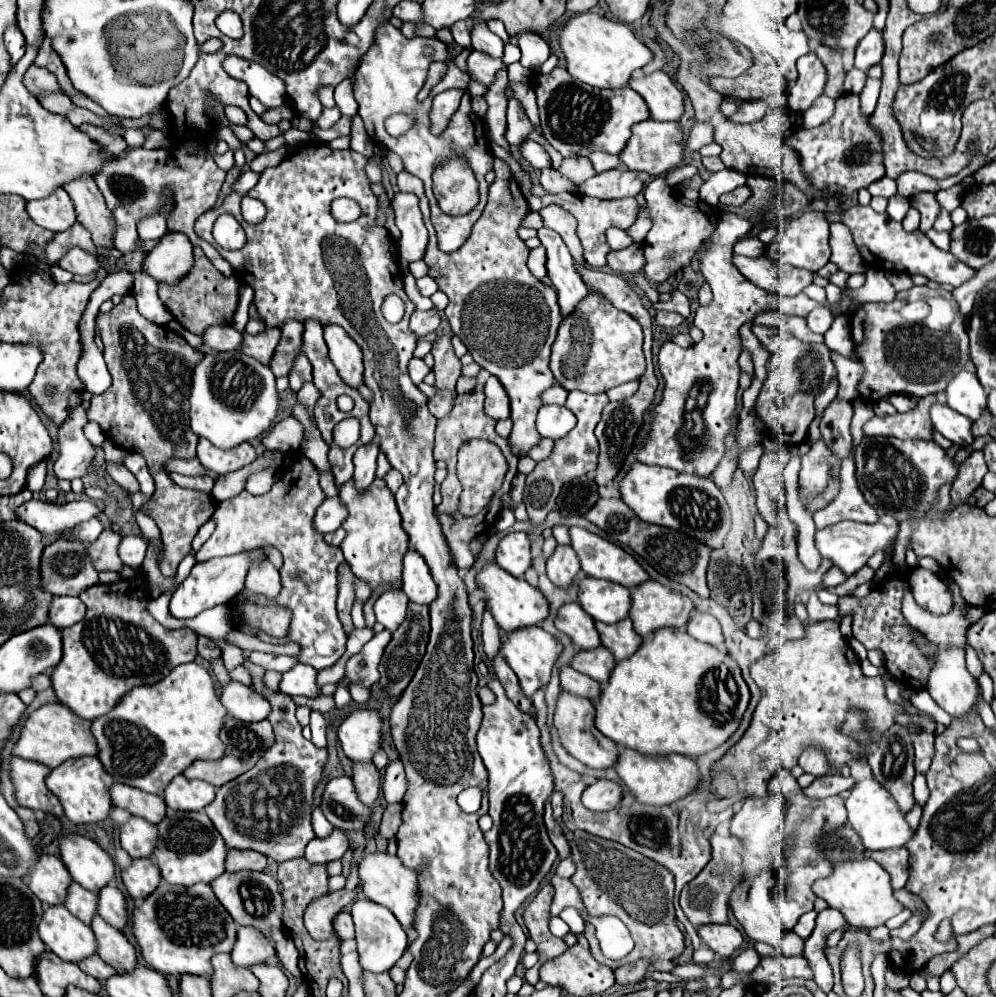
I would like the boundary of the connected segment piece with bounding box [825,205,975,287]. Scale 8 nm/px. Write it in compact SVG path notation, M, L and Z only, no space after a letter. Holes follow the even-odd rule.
M855 205L845 211L825 213L825 219L829 223L845 223L851 229L857 249L861 251L861 245L863 245L871 253L873 265L877 265L877 267L883 267L883 269L891 267L897 271L907 271L911 275L919 273L919 275L925 275L929 281L937 281L937 283L943 281L953 287L967 283L967 279L971 279L971 275L975 275L975 269L961 263L949 251L937 249L933 243L929 243L929 239L919 229L915 229L913 233L907 233L899 221L893 221L887 213L883 213L883 215L875 213L871 207ZM861 239L863 239L863 243L861 243Z

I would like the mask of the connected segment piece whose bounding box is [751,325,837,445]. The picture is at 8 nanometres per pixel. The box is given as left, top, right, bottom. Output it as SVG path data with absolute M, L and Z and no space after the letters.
M753 325L751 331L763 349L769 351L767 381L763 383L755 405L757 415L769 429L781 429L785 435L791 435L791 445L801 443L815 419L815 397L829 387L831 379L837 377L837 369L829 359L829 349L827 345L807 345L781 329Z

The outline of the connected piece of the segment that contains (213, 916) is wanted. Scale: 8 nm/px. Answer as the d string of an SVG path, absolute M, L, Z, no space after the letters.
M159 883L159 887L143 901L141 907L133 909L131 913L131 931L133 937L139 945L141 957L145 963L163 973L163 975L211 975L211 957L215 953L229 953L235 943L235 933L237 933L237 923L227 915L225 907L219 903L215 893L207 883L195 883L191 887L179 887L179 885L169 885L169 883Z

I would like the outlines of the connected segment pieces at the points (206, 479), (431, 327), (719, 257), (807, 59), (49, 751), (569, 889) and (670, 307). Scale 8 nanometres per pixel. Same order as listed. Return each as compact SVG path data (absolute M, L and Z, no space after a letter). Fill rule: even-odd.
M171 473L169 475L173 483L177 483L179 487L185 487L185 489L195 489L195 491L203 491L203 493L209 493L211 487L213 487L213 479L209 475L203 475L203 477L185 477L185 475L177 475L177 473Z
M431 309L431 311L415 311L411 315L409 327L411 327L411 331L415 335L425 337L425 335L435 333L437 327L439 327L439 323L441 323L441 317L439 317L439 313L435 309Z
M723 213L717 229L707 239L707 247L699 257L699 271L713 291L713 301L709 307L699 307L695 313L695 325L703 331L703 339L684 349L672 341L659 349L659 369L665 379L663 399L655 405L651 415L651 429L647 441L637 453L637 461L647 465L663 465L677 469L681 473L709 477L719 461L725 457L725 437L733 431L735 417L735 393L739 389L739 327L751 321L757 313L767 309L777 309L779 297L765 289L759 289L747 281L739 269L733 265L733 245L749 233L751 221L741 219L733 213ZM695 393L707 393L707 403L703 407L705 423L695 423L695 407L687 407L695 401Z
M809 52L797 61L799 77L793 87L789 87L789 107L797 113L807 111L815 99L823 93L827 85L827 69L815 53Z
M47 703L43 707L39 707L37 711L33 711L27 721L21 727L19 739L13 745L13 755L21 757L21 759L31 759L37 763L43 763L47 767L57 767L63 761L71 759L71 757L81 757L81 755L95 755L97 753L97 745L95 739L89 731L89 721L79 719L75 713L71 713L65 705L61 703Z
M553 877L551 885L555 887L555 897L553 897L553 905L551 905L551 917L557 917L565 907L575 907L575 909L583 909L583 903L579 899L579 891L577 887L563 877Z
M673 291L671 293L673 297L671 297L671 301L667 301L667 303L657 303L657 309L665 309L665 311L677 311L677 313L681 313L683 317L689 317L689 299L681 293L681 291Z

